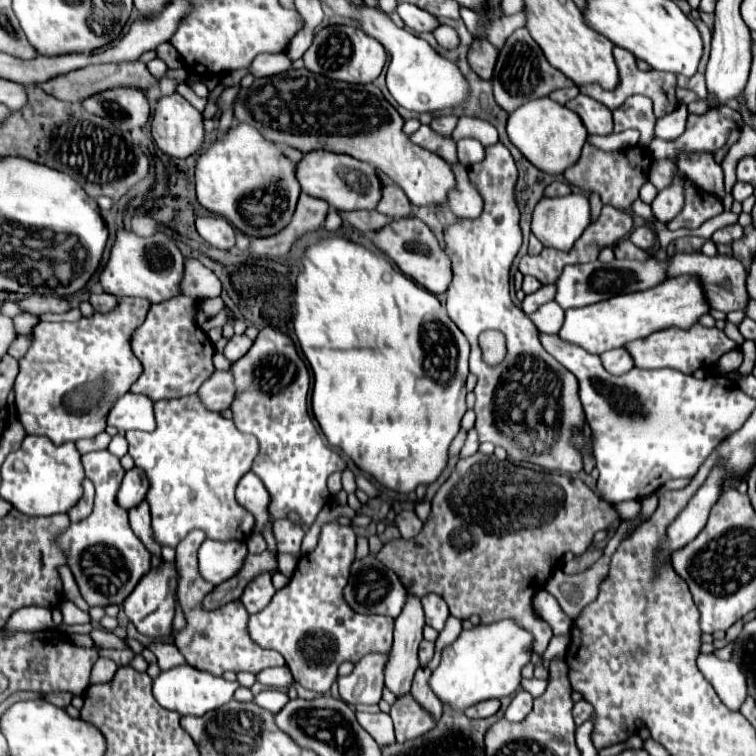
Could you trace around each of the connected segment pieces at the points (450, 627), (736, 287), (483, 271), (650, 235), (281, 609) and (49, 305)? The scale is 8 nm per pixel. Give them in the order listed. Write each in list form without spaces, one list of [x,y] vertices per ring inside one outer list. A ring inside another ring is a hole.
[[[449,617],[449,619],[447,619],[445,629],[439,633],[439,637],[437,637],[437,641],[435,641],[435,657],[433,657],[433,659],[431,659],[431,663],[427,665],[429,669],[435,669],[435,667],[439,665],[441,649],[443,649],[443,647],[447,647],[449,643],[453,643],[453,641],[459,637],[459,633],[461,633],[461,631],[463,631],[463,627],[461,627],[461,619]]]
[[[689,253],[689,255],[675,255],[669,259],[667,265],[667,277],[679,277],[679,275],[693,275],[699,279],[701,287],[703,287],[703,295],[705,301],[709,303],[711,309],[719,309],[723,313],[729,311],[737,311],[737,309],[745,309],[745,303],[749,299],[747,289],[745,289],[745,279],[747,273],[743,269],[743,265],[731,257],[731,255],[715,255],[715,257],[707,257],[703,253]]]
[[[495,143],[487,147],[487,155],[481,163],[469,167],[469,179],[475,183],[477,191],[481,193],[485,207],[483,215],[475,221],[461,219],[457,225],[451,225],[445,229],[445,249],[447,255],[453,261],[453,281],[447,289],[447,313],[453,319],[453,323],[463,331],[463,335],[471,343],[471,357],[469,367],[471,373],[477,377],[477,385],[473,389],[475,393],[475,427],[479,433],[479,441],[493,443],[497,447],[503,447],[507,451],[507,459],[513,463],[533,463],[547,471],[561,471],[561,473],[579,473],[583,469],[583,457],[573,447],[573,429],[583,429],[585,425],[585,413],[579,401],[577,393],[577,379],[573,373],[563,369],[555,357],[551,357],[539,339],[539,329],[535,323],[513,305],[509,297],[509,267],[521,247],[521,229],[519,229],[519,209],[513,199],[513,187],[515,187],[517,167],[507,151],[505,145]],[[487,329],[497,329],[505,333],[507,339],[507,355],[501,363],[489,367],[481,357],[479,347],[479,335]]]
[[[637,227],[633,233],[631,233],[631,241],[639,247],[639,249],[643,249],[643,251],[653,251],[653,247],[655,247],[655,243],[657,243],[657,239],[655,239],[655,233],[649,229],[649,227]]]
[[[329,521],[321,527],[317,547],[303,555],[291,581],[279,589],[269,605],[249,615],[249,637],[267,649],[279,651],[293,679],[305,689],[327,693],[337,679],[337,667],[343,661],[357,663],[371,651],[389,651],[393,641],[393,619],[383,615],[355,613],[343,597],[343,589],[349,581],[349,571],[355,555],[355,533],[351,527],[343,527],[337,521]]]
[[[29,295],[19,301],[21,307],[33,315],[43,315],[43,313],[65,313],[71,309],[69,301],[63,297],[55,295]]]

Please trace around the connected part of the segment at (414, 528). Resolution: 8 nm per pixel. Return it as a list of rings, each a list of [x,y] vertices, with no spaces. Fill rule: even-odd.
[[[403,509],[401,513],[395,515],[395,525],[397,525],[397,529],[401,531],[401,535],[405,539],[411,539],[411,537],[415,537],[415,533],[419,533],[423,521],[415,515],[415,511]]]

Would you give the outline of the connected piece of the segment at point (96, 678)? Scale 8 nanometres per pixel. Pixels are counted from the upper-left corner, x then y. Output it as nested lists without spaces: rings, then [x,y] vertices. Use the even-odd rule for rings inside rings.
[[[99,657],[95,667],[93,667],[93,673],[91,673],[91,683],[107,683],[107,681],[111,681],[115,671],[117,671],[117,665],[111,659]]]

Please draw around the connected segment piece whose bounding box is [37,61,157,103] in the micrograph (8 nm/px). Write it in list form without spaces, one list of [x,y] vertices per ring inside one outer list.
[[[135,61],[135,63],[123,63],[123,65],[89,65],[89,67],[71,71],[67,75],[57,75],[37,87],[41,87],[47,95],[53,95],[61,101],[75,103],[75,101],[81,101],[83,97],[89,97],[91,93],[99,93],[99,89],[111,89],[111,85],[131,85],[141,91],[147,91],[155,81],[157,79],[147,71],[147,67],[139,61]]]

